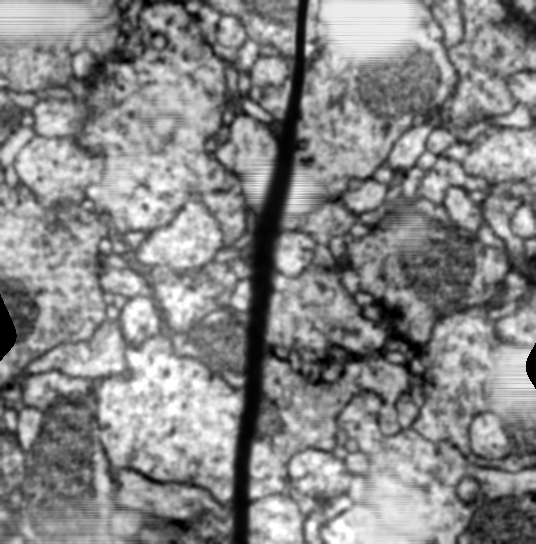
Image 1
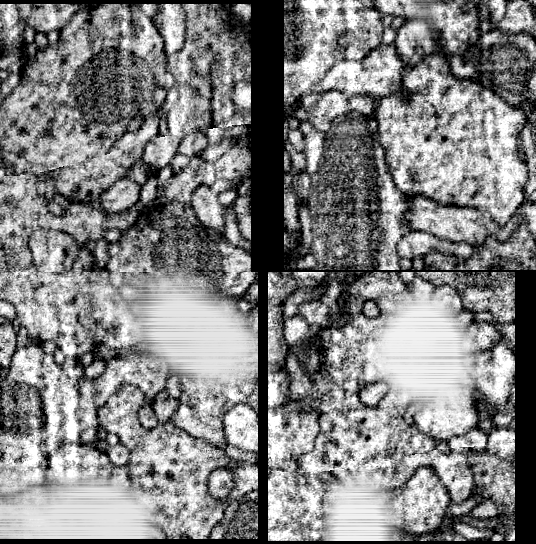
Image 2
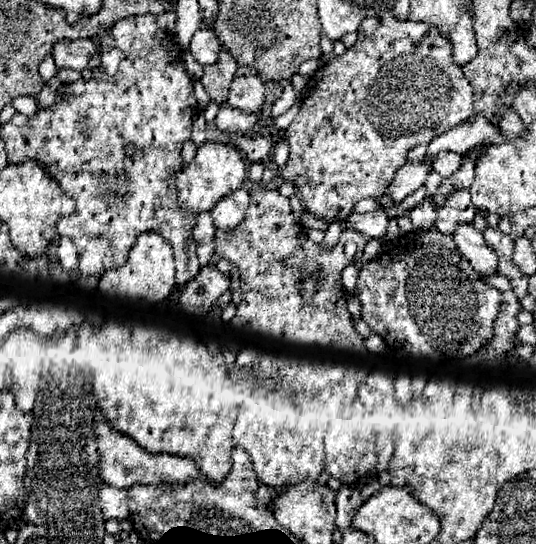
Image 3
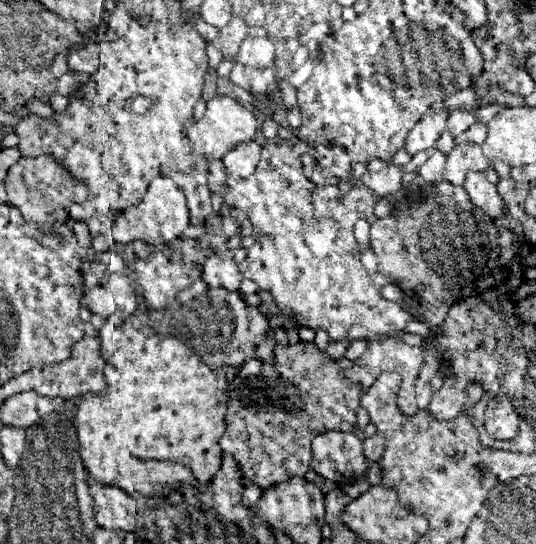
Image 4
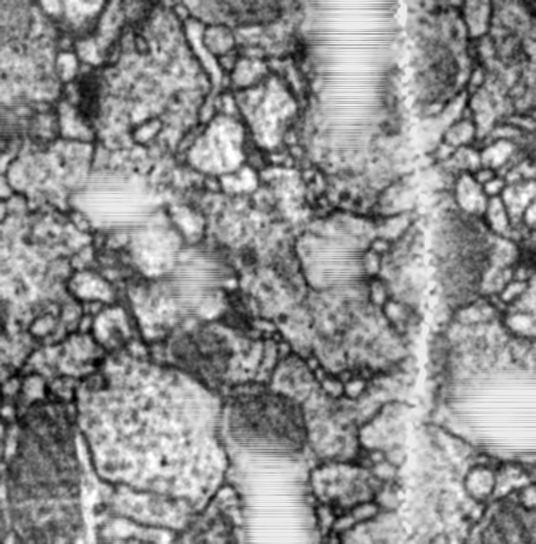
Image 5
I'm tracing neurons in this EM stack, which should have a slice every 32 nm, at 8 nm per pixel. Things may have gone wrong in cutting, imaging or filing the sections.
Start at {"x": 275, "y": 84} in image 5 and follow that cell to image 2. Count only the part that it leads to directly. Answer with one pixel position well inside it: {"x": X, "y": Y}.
{"x": 494, "y": 370}

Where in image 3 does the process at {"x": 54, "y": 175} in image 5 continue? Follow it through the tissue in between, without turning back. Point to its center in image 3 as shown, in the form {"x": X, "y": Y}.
{"x": 31, "y": 202}

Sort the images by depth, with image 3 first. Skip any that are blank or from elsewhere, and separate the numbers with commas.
3, 4, 1, 2, 5

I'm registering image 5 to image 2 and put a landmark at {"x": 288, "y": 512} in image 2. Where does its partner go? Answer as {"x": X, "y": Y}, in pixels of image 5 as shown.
{"x": 24, "y": 255}

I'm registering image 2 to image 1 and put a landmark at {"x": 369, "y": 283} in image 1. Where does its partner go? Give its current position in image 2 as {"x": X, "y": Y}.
{"x": 131, "y": 277}

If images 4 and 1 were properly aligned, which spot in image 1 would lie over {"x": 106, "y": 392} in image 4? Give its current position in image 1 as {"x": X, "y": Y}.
{"x": 128, "y": 374}

